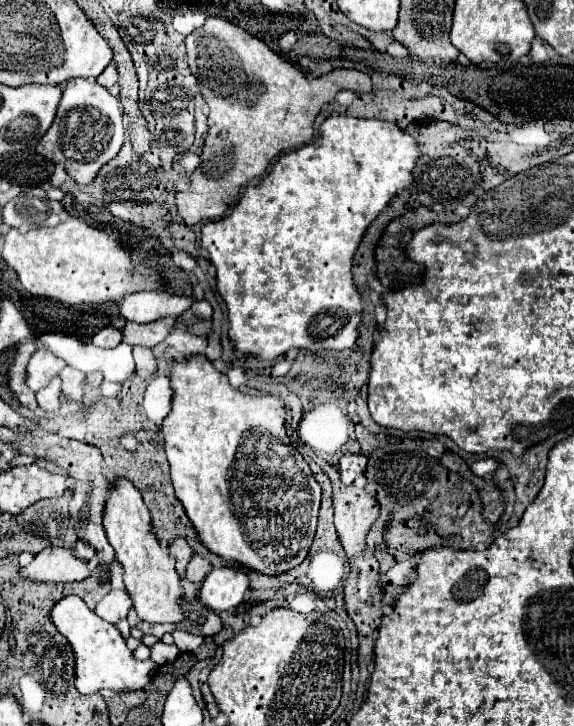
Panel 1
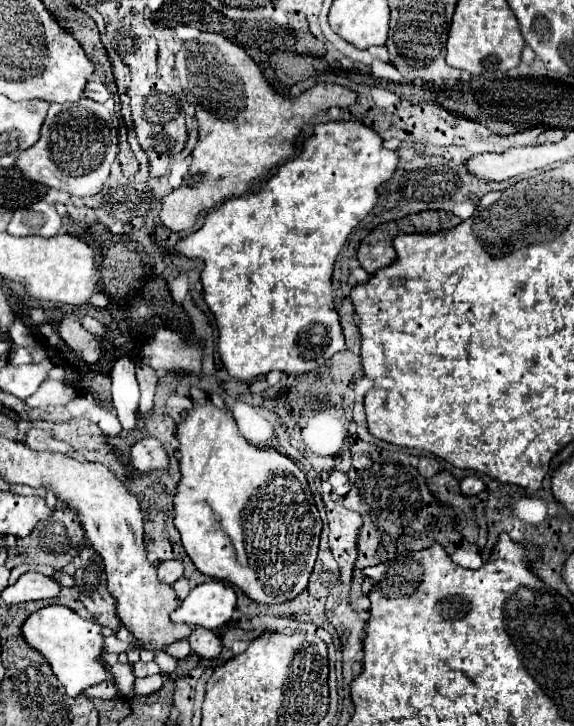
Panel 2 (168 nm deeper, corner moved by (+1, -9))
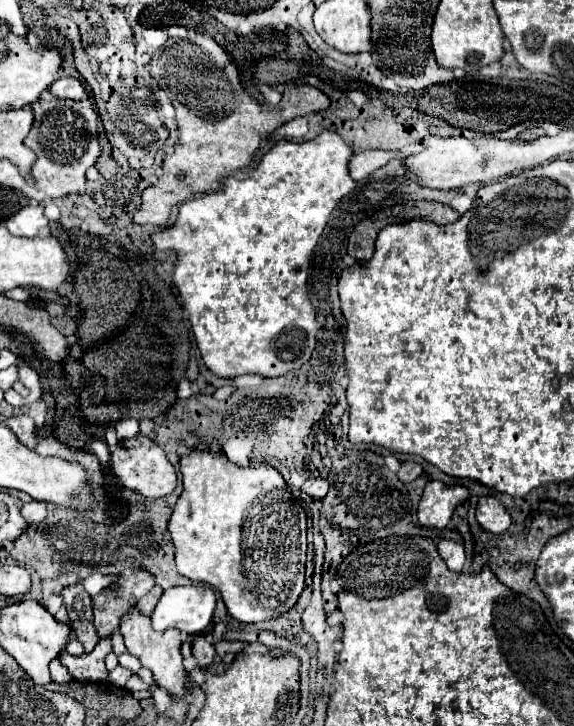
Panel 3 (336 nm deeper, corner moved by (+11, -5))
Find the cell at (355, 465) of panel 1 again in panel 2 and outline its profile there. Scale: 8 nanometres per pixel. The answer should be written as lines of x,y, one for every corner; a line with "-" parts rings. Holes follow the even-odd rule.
333,472
329,478
329,484
331,484
331,490
337,494
337,496
345,496
349,492
349,478
345,472

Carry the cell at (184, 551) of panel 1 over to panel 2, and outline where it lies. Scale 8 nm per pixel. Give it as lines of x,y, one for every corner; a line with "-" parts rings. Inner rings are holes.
167,560
159,564
157,570
157,578
165,584
173,584
175,580
179,580
183,576
183,564
179,560

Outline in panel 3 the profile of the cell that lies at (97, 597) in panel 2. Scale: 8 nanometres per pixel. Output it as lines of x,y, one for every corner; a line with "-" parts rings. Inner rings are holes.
77,582
73,586
65,586
61,592
61,598
69,612
73,632
77,632
77,638
85,644
85,652
91,652
95,648
95,644
99,642
99,636
95,634
95,624
93,624
91,594
85,592
83,582

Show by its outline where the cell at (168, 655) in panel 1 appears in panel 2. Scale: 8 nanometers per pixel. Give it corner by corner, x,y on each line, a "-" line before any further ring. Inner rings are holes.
135,662
133,664
133,674
135,678
145,678
149,674
157,674
159,666
155,662

